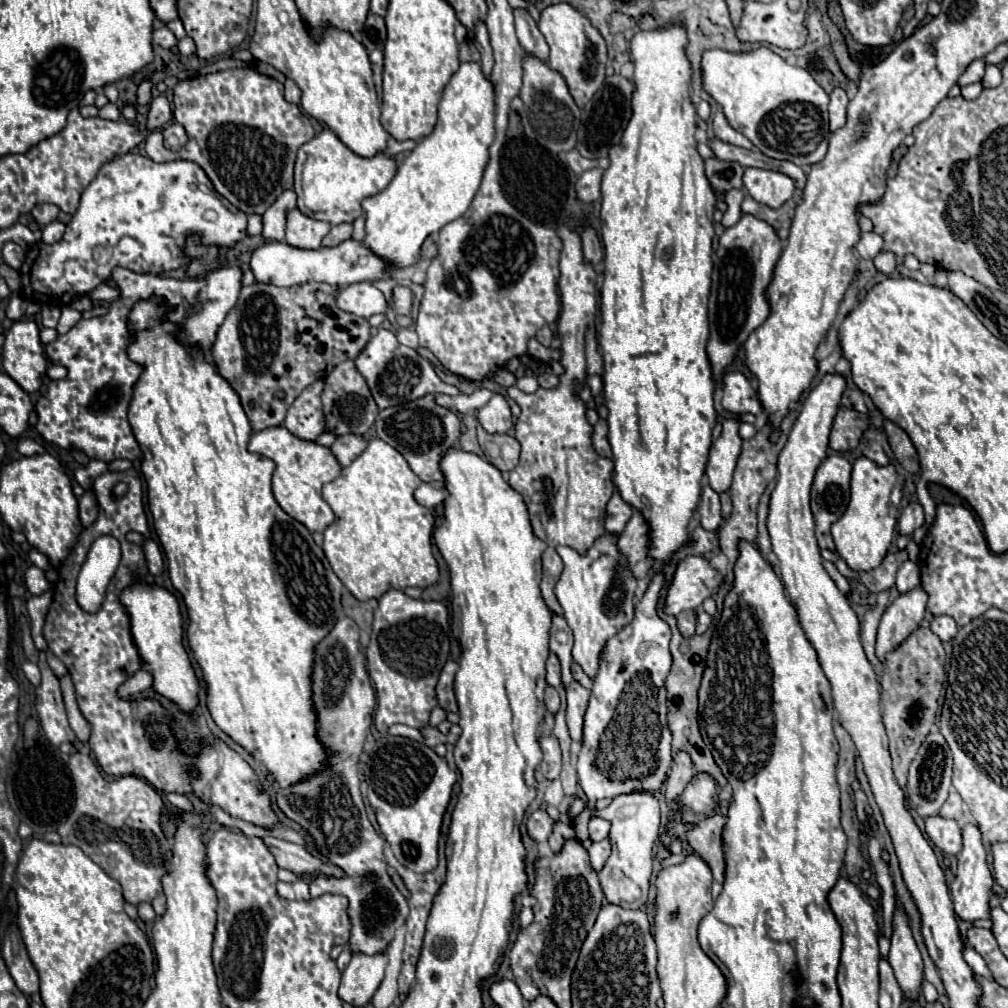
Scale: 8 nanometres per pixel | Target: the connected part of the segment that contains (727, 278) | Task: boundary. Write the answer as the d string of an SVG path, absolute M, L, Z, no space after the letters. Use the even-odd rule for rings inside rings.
M743 214L741 220L727 228L725 234L719 238L719 248L715 252L715 266L713 266L713 284L709 294L709 342L707 342L707 356L711 362L713 380L721 384L725 368L733 362L737 350L745 344L749 334L763 324L769 314L769 300L767 300L767 286L773 278L773 268L781 256L781 240L775 230L751 216ZM759 244L759 254L751 252L751 246Z

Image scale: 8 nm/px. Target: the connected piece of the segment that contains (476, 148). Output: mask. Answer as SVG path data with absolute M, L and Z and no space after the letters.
M475 62L461 64L443 92L439 104L439 120L433 132L417 142L415 150L401 162L395 178L389 182L389 186L383 192L363 200L363 210L367 216L365 224L367 236L363 244L367 244L367 248L371 248L375 254L389 260L395 270L415 266L421 260L419 250L423 240L429 234L437 234L443 228L443 224L449 224L451 220L463 216L463 212L467 212L467 208L471 206L471 200L479 190L483 178L483 168L487 166L487 156L489 156L487 148L491 146L491 140L495 136L493 120L495 120L495 94L491 80L483 76L479 64Z

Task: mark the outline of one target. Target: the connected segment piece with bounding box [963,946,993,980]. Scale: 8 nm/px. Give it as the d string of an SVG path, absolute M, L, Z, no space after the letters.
M965 946L963 954L965 954L965 960L971 964L971 968L973 968L973 972L975 972L977 976L983 976L983 978L987 978L987 980L993 980L993 974L991 974L989 966L985 964L985 960L983 960L973 948Z

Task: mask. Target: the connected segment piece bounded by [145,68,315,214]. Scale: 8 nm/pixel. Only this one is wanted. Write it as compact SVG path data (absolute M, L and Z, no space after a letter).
M235 68L235 70L225 70L225 72L215 72L215 74L183 80L173 88L173 96L175 96L173 98L175 120L187 130L189 142L179 152L171 152L163 145L162 133L153 131L145 141L147 144L145 148L151 160L197 162L211 178L215 190L223 198L227 198L233 206L237 206L241 212L247 212L247 214L263 214L283 190L293 188L293 166L295 166L297 148L305 144L307 140L311 140L315 132L307 114L303 114L299 106L289 104L283 98L283 84L271 80L265 74L259 74L257 70Z

